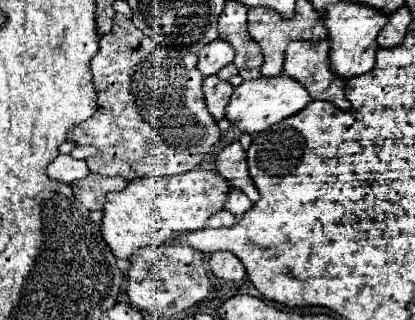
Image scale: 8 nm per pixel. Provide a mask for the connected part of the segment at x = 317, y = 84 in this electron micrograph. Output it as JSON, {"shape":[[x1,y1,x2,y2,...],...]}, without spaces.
{"shape":[[324,38,320,42,312,42,312,40,310,42,304,42,304,40,290,42,288,48,286,48,284,74,288,74,288,76,296,78,298,82,302,82,314,100,332,102,340,110,348,110,352,106,348,102,348,98,344,96,346,80,340,78,338,74,334,74,334,70,332,70,332,64,330,64,330,40,328,38]]}

